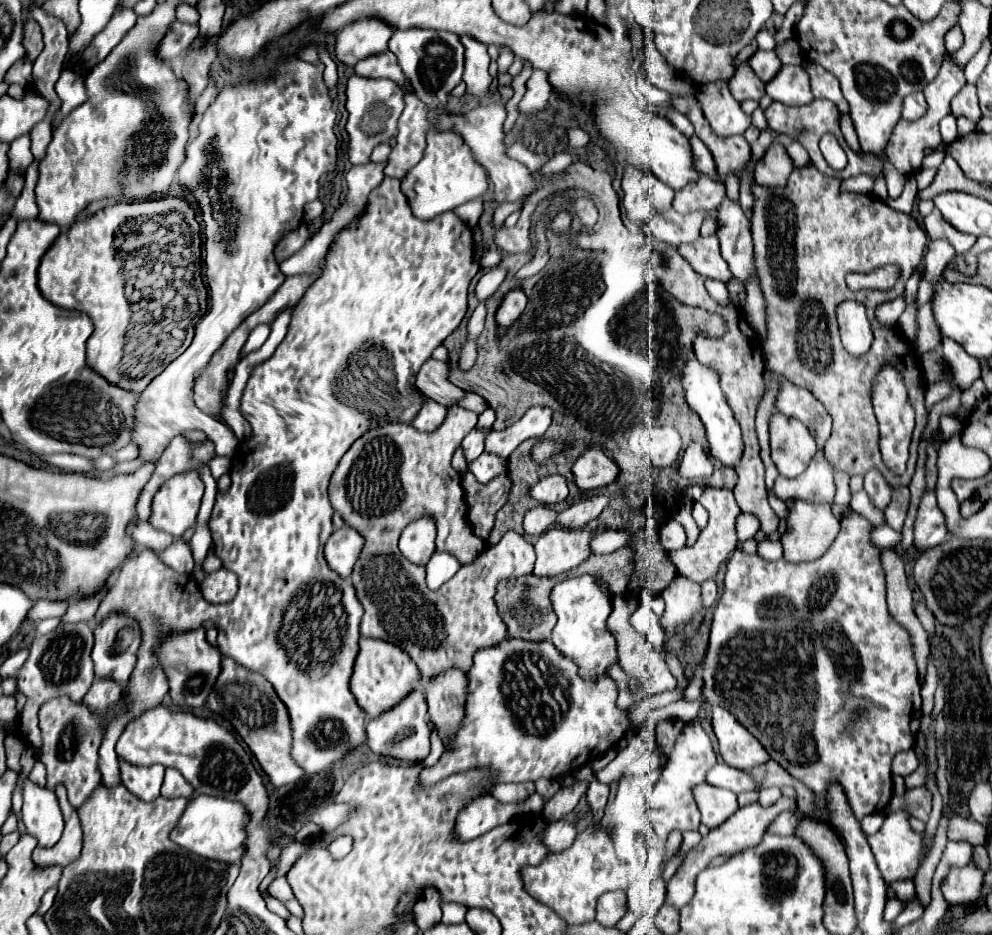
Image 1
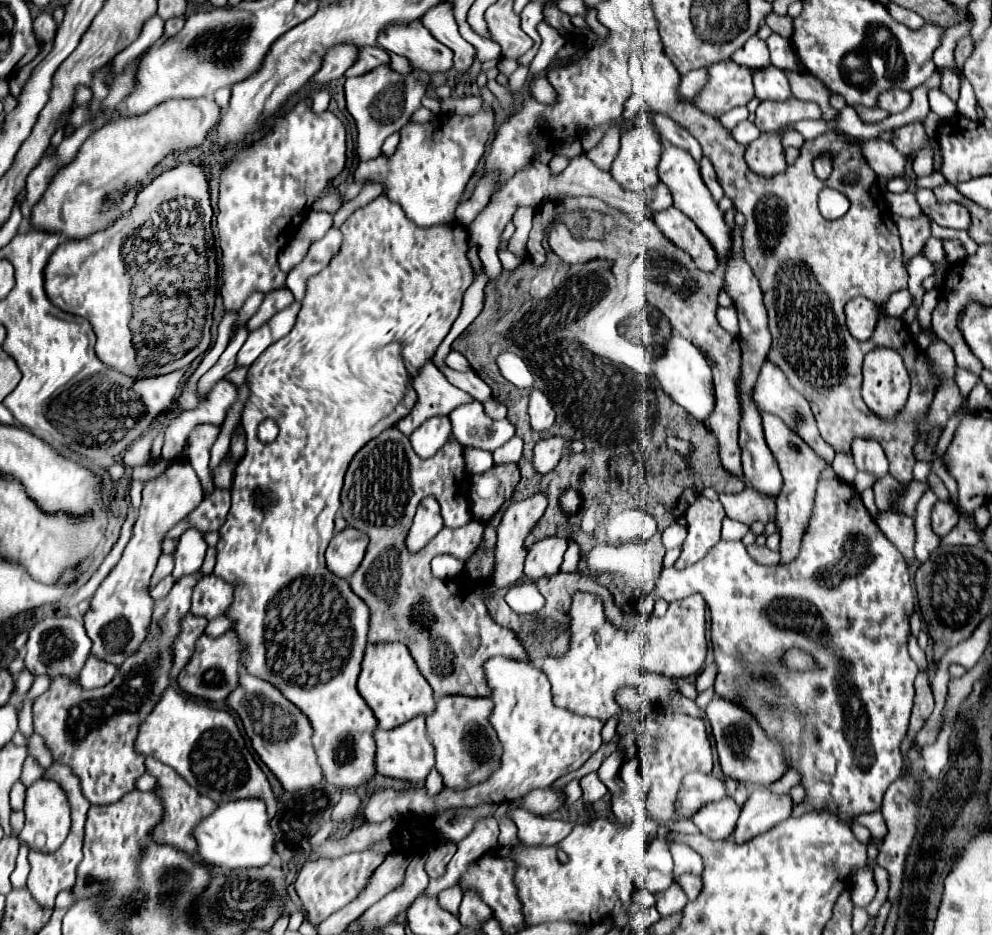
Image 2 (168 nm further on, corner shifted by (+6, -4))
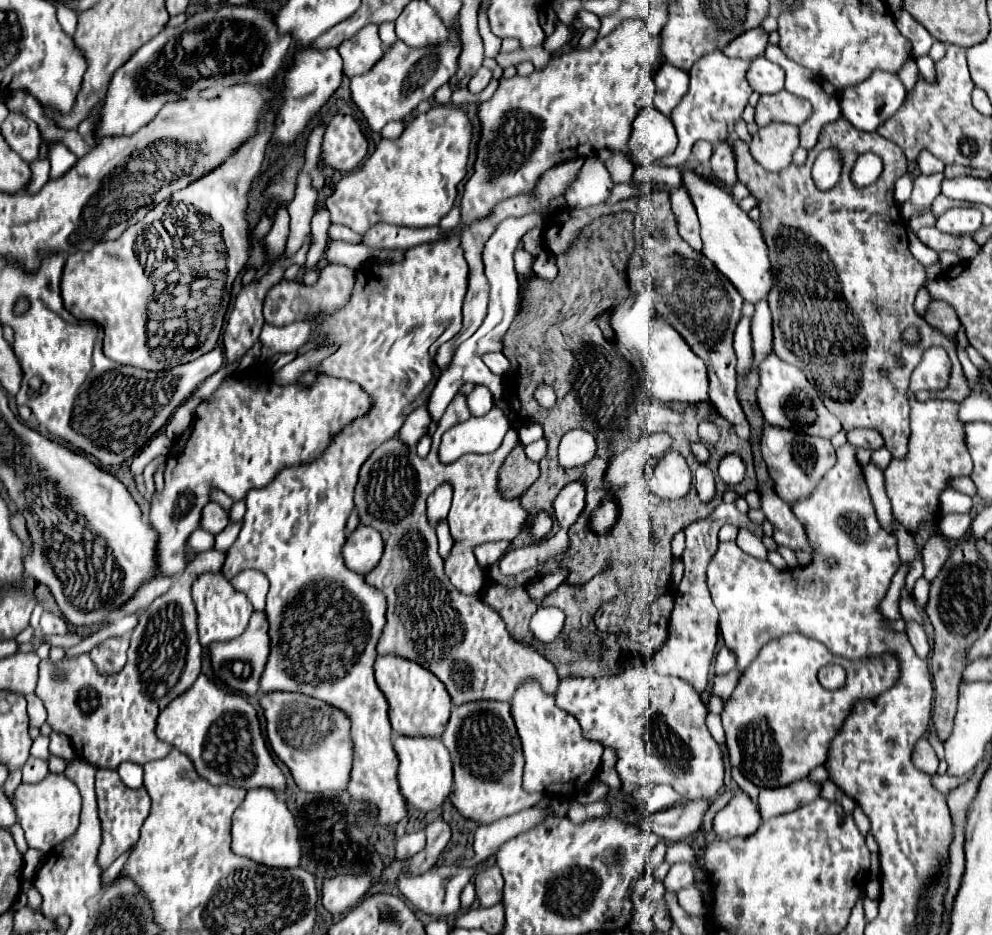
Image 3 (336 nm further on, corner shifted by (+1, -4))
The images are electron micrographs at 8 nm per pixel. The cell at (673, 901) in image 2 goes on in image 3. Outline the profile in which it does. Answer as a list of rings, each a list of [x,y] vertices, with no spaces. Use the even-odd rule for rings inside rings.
[[[687,863],[673,865],[665,877],[665,889],[671,893],[679,893],[681,889],[693,885],[693,869]]]

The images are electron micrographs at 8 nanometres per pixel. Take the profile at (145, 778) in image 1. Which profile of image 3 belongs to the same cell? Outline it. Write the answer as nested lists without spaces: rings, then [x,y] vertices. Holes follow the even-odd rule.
[[[211,549],[203,551],[195,557],[195,561],[189,563],[189,567],[181,573],[181,577],[175,579],[171,589],[157,597],[141,615],[139,625],[133,631],[131,647],[127,651],[127,663],[119,675],[99,675],[89,659],[89,655],[81,655],[69,661],[49,663],[47,659],[39,663],[39,681],[35,695],[43,701],[47,709],[47,723],[55,733],[63,733],[73,741],[73,747],[81,759],[91,763],[97,769],[111,769],[117,771],[123,761],[131,761],[135,765],[145,765],[155,759],[163,759],[173,747],[167,747],[167,743],[161,743],[155,737],[155,723],[159,713],[183,691],[187,691],[193,681],[199,677],[201,661],[203,661],[203,647],[197,639],[197,623],[195,623],[195,605],[191,599],[191,585],[193,581],[203,573],[219,573],[223,567],[225,555]],[[55,675],[61,675],[61,679],[55,679]]]

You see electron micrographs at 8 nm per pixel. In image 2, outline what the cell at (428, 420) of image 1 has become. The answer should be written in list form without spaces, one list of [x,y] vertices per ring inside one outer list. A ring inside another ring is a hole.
[[[434,417],[428,419],[426,423],[422,423],[412,435],[410,435],[410,443],[414,447],[414,451],[426,459],[432,457],[450,437],[452,427],[450,427],[450,419],[448,417]]]

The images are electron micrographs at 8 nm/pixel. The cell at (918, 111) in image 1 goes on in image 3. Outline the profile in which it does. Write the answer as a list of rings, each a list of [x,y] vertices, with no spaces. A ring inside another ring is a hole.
[[[875,71],[875,75],[859,83],[859,87],[847,87],[847,91],[839,91],[839,103],[841,103],[843,117],[849,119],[861,131],[875,131],[879,123],[887,121],[903,105],[905,97],[907,97],[907,91],[903,83],[899,81],[899,77],[885,73],[885,71]]]

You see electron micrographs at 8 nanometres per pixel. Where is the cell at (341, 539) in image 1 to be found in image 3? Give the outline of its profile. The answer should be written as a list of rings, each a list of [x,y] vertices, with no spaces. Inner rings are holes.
[[[359,525],[353,533],[347,535],[341,555],[347,569],[359,575],[367,575],[383,555],[383,539],[375,529]]]

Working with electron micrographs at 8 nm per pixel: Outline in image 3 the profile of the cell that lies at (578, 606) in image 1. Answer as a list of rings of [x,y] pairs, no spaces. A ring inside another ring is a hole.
[[[633,655],[633,657],[625,659],[623,663],[619,663],[619,673],[617,675],[607,675],[607,677],[565,677],[565,679],[559,679],[559,687],[555,691],[555,701],[557,701],[559,709],[571,713],[581,723],[583,733],[585,733],[587,739],[593,739],[593,741],[599,741],[605,747],[615,747],[617,749],[617,755],[619,755],[617,771],[619,771],[619,777],[621,777],[625,793],[631,793],[639,785],[651,785],[651,783],[671,785],[683,799],[691,799],[691,797],[715,797],[721,791],[721,787],[723,787],[723,755],[721,755],[721,749],[719,749],[717,741],[711,737],[711,733],[705,727],[705,715],[707,715],[707,711],[705,711],[705,705],[701,701],[701,695],[685,679],[679,679],[679,677],[673,677],[673,675],[659,675],[659,673],[647,669],[641,657]],[[627,755],[637,755],[641,759],[641,761],[637,761],[637,767],[635,767],[635,771],[639,775],[633,775],[633,777],[629,775],[629,779],[627,779]]]

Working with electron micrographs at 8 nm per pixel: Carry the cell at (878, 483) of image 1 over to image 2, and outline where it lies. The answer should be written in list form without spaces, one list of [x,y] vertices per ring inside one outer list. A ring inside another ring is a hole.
[[[854,439],[850,449],[852,449],[854,463],[860,471],[870,471],[876,475],[876,479],[880,479],[888,473],[888,459],[878,441]]]

